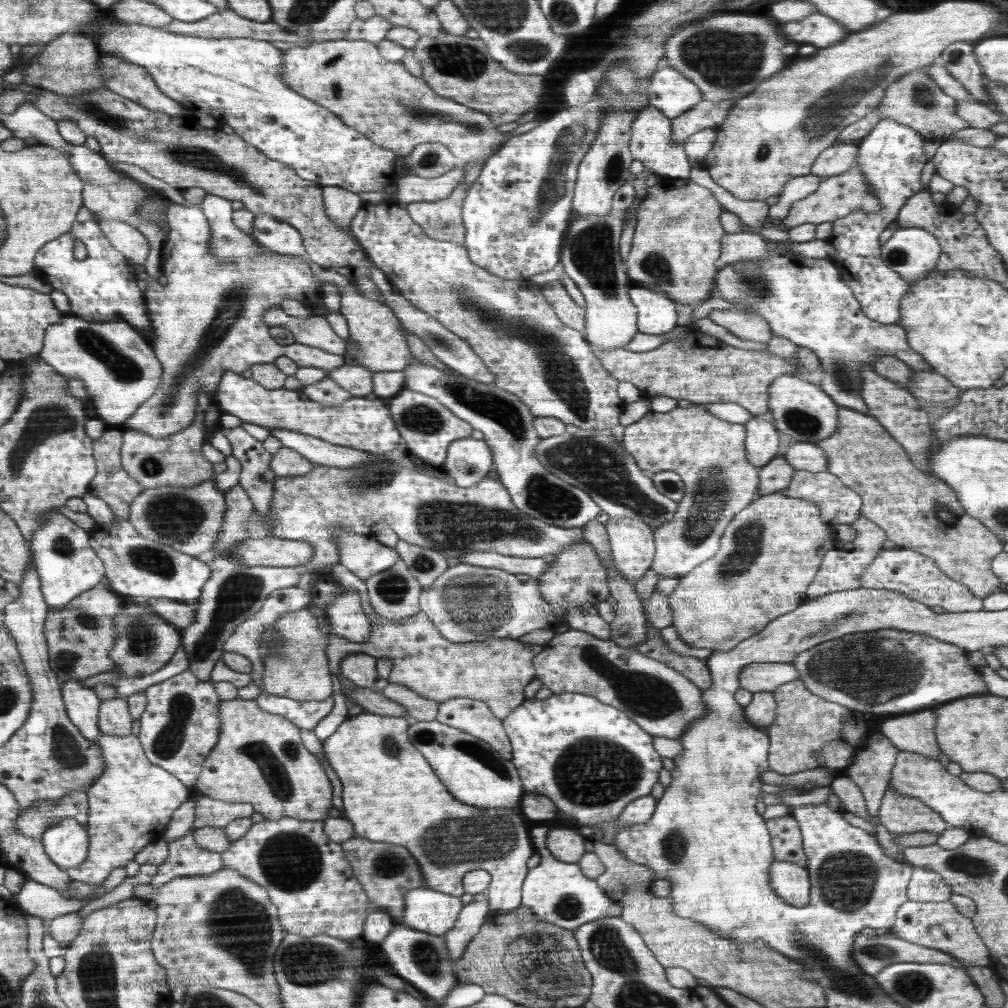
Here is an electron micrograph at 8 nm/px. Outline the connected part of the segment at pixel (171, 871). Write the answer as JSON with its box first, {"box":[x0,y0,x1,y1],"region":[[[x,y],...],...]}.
{"box":[152,830,224,887],"region":[[[194,830],[168,843],[168,856],[152,877],[152,887],[162,887],[178,877],[212,874],[224,866],[222,853],[198,846]]]}

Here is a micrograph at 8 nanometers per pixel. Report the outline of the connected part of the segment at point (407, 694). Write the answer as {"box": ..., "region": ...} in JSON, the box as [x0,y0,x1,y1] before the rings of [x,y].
{"box":[380,682,440,721],"region":[[[395,682],[388,683],[380,692],[388,700],[393,700],[398,704],[402,703],[402,706],[406,707],[407,718],[411,721],[431,721],[436,718],[440,704],[437,700],[428,700]]]}

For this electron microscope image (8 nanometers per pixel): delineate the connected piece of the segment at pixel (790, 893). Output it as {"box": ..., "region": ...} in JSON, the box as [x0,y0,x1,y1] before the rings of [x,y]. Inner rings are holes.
{"box":[769,859,812,907],"region":[[[774,859],[769,868],[769,885],[788,905],[801,907],[810,902],[812,883],[808,870],[794,862]]]}

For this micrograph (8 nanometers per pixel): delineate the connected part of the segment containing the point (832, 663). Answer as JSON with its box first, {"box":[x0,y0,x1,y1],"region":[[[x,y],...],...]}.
{"box":[792,629,989,715],"region":[[[876,629],[865,633],[845,634],[840,638],[818,644],[800,654],[792,663],[799,672],[799,680],[816,696],[835,702],[857,712],[896,715],[944,704],[956,699],[989,692],[978,668],[968,663],[968,651],[938,640],[933,636],[898,629]]]}

